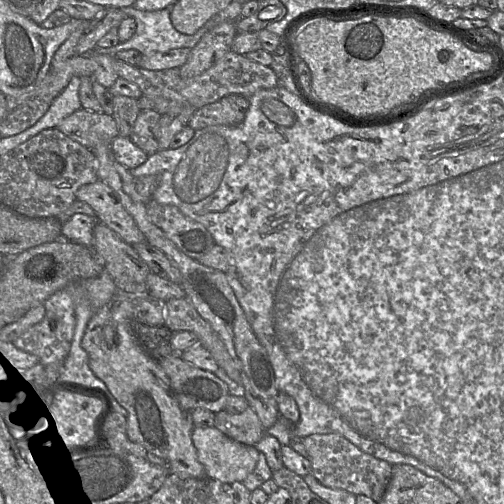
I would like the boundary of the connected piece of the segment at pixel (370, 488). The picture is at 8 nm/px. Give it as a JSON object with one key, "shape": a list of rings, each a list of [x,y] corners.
{"shape":[[[312,434],[303,439],[311,473],[324,486],[365,495],[375,502],[383,497],[389,484],[392,465],[362,451],[345,437],[337,434]]]}

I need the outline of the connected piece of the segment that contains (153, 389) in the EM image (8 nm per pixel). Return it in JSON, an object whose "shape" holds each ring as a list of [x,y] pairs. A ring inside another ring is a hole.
{"shape":[[[117,291],[89,320],[81,341],[82,348],[88,354],[89,367],[105,383],[115,400],[127,410],[126,434],[130,441],[166,460],[170,473],[181,478],[205,479],[205,468],[198,460],[192,441],[195,427],[192,411],[179,403],[159,362],[146,354],[133,334],[132,295]]]}

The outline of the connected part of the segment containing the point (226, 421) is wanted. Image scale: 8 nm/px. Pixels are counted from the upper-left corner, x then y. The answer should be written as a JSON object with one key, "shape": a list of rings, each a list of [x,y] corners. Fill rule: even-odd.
{"shape":[[[252,407],[240,414],[221,410],[215,414],[215,426],[223,434],[241,444],[255,446],[266,433]]]}

